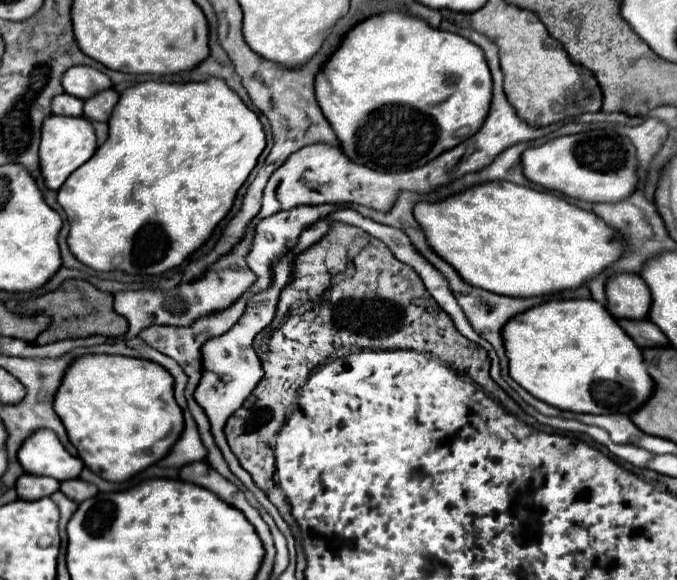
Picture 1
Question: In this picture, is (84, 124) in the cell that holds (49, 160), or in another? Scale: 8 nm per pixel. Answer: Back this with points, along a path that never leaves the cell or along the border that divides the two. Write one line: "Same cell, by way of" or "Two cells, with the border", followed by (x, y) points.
Same cell, by way of (63, 151), (76, 141)

